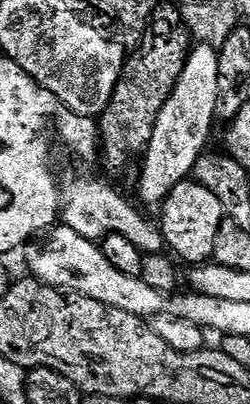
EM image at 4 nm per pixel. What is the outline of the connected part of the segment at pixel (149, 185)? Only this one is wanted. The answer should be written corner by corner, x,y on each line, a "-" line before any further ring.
199,43
192,48
173,93
157,117
139,177
139,197
147,205
162,204
172,188
192,174
196,161
208,148
206,145
217,119
218,55
218,50
210,43

